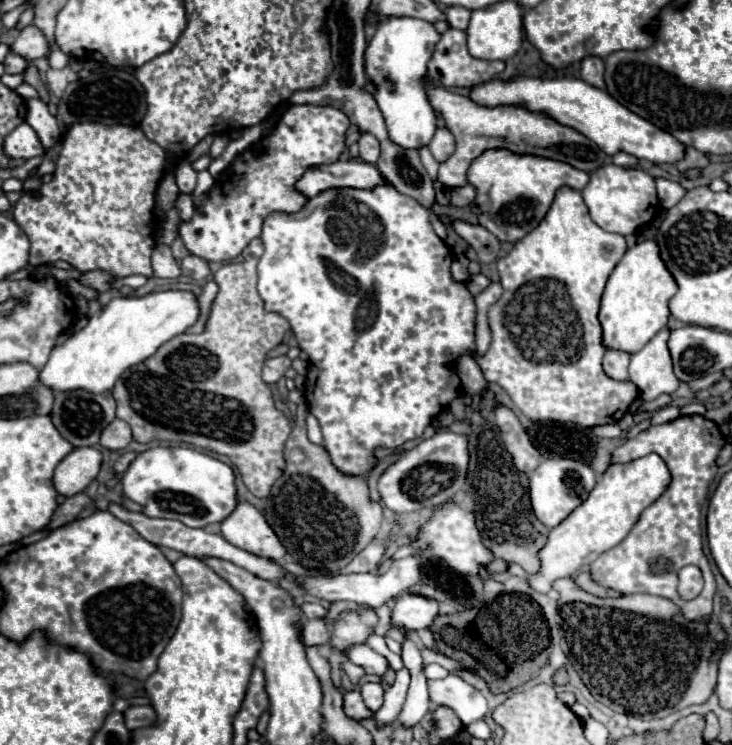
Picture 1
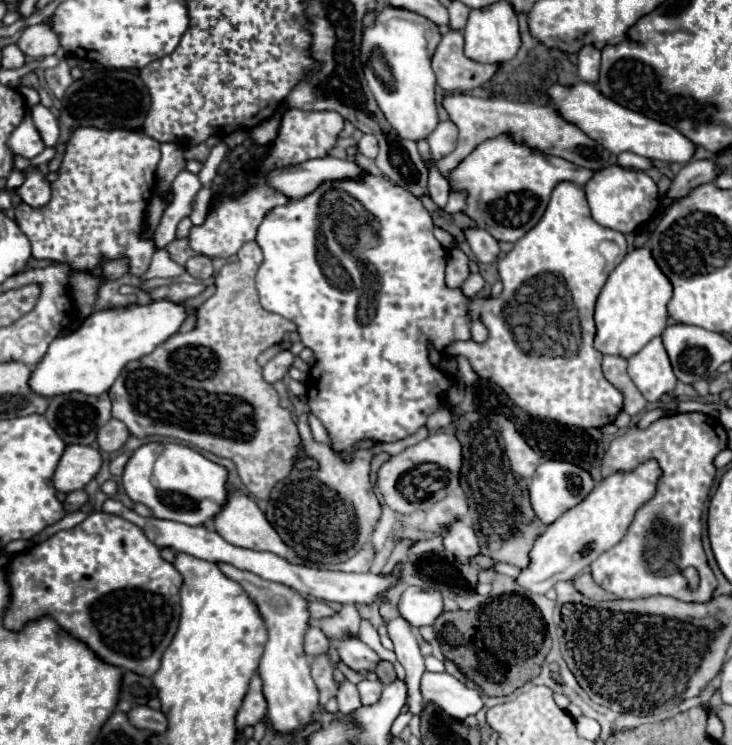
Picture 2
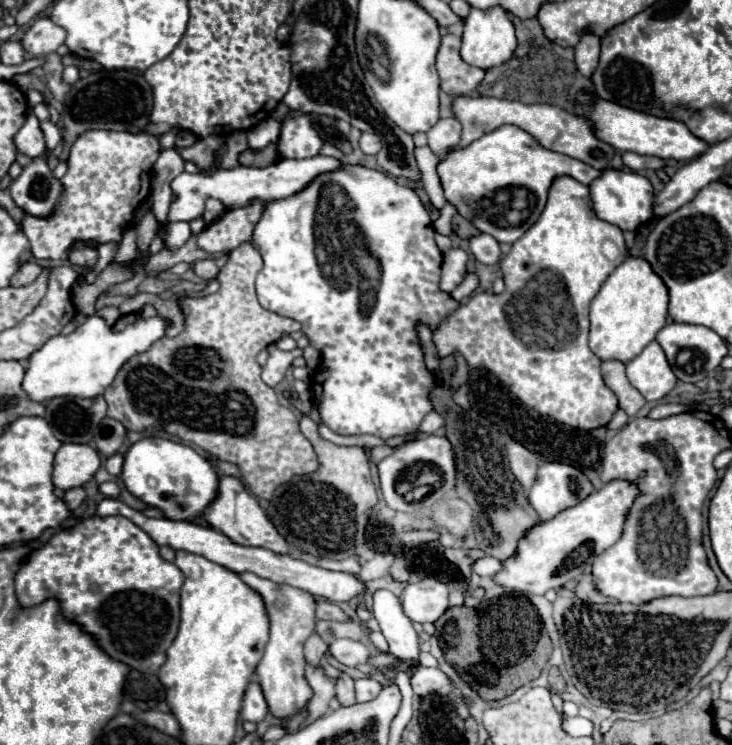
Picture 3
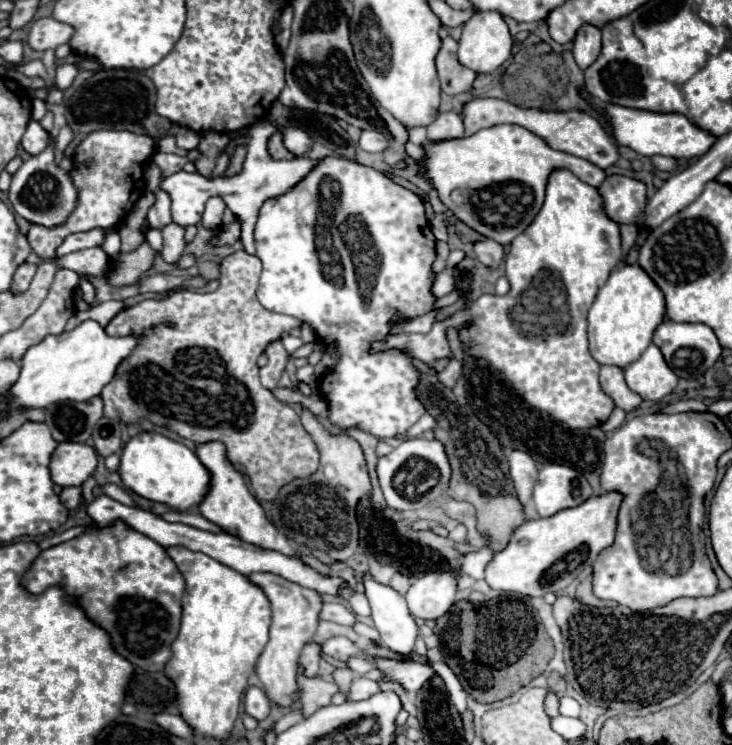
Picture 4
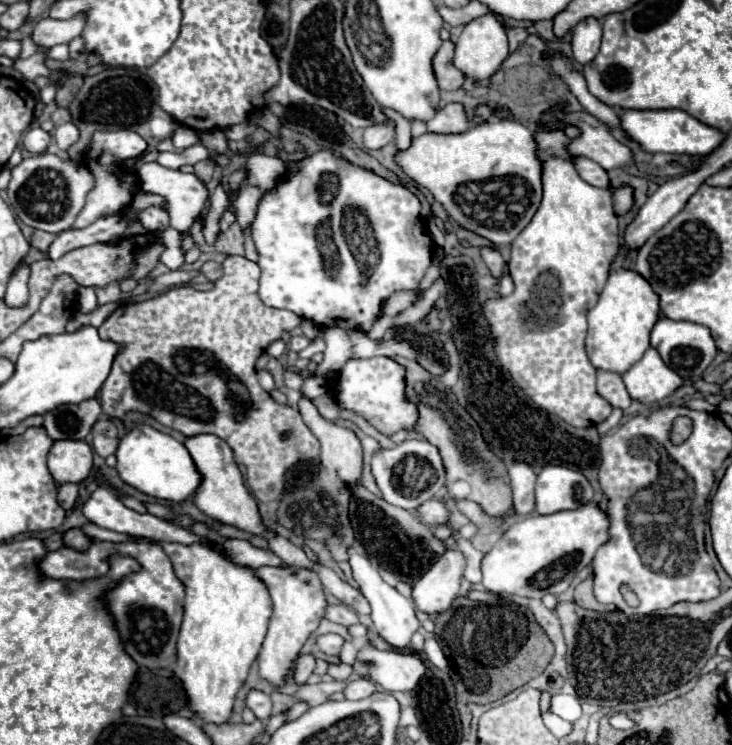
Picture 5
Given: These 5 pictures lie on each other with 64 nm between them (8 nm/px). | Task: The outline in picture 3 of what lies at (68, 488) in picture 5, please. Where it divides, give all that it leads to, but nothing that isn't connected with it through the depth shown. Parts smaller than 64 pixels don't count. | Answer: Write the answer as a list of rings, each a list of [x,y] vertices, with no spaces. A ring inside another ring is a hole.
[[[72,488],[72,490],[68,490],[68,492],[64,494],[64,502],[66,502],[66,506],[68,506],[70,510],[76,510],[84,500],[86,500],[84,488]]]

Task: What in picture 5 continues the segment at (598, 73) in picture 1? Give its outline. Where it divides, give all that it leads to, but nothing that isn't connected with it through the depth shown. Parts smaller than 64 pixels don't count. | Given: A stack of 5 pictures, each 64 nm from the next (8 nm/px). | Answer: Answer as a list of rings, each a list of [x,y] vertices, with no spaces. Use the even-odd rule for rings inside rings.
[[[586,18],[572,30],[572,50],[576,62],[588,64],[600,52],[600,40],[602,40],[600,26],[602,24],[598,20]]]

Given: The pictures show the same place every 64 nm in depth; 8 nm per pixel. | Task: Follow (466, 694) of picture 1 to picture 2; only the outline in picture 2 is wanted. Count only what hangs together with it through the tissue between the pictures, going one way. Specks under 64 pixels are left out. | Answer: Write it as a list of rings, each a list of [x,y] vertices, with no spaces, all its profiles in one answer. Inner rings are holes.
[[[426,672],[422,676],[422,696],[426,702],[434,702],[448,716],[458,720],[476,716],[484,708],[482,696],[450,674]]]

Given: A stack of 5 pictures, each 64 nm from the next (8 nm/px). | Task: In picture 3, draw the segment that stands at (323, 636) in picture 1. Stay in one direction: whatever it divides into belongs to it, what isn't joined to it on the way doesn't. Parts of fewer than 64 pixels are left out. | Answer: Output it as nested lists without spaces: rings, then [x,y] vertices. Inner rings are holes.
[[[314,632],[308,636],[308,640],[304,642],[304,658],[308,664],[318,664],[328,652],[328,644]]]

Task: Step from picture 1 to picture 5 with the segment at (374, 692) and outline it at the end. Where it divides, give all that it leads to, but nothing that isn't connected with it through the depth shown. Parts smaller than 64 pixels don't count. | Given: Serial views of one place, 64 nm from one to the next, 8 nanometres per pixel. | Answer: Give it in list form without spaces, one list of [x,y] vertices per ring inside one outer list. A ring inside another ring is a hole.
[[[354,678],[346,684],[344,694],[348,700],[362,700],[368,698],[370,694],[374,694],[378,690],[378,686],[374,682],[370,682],[368,678]]]

